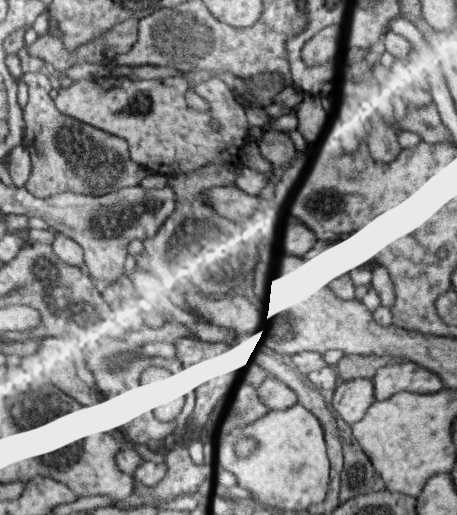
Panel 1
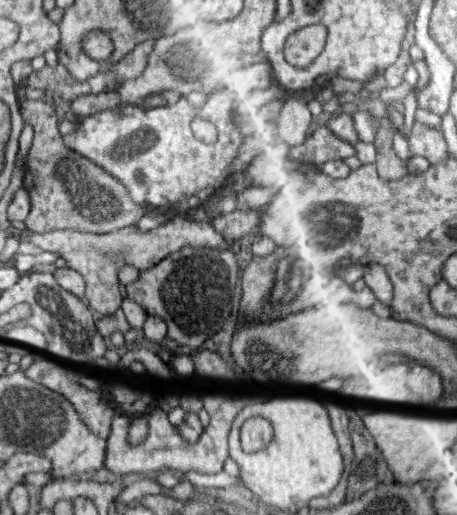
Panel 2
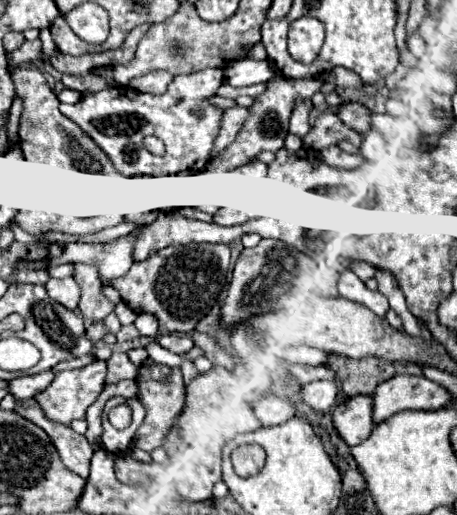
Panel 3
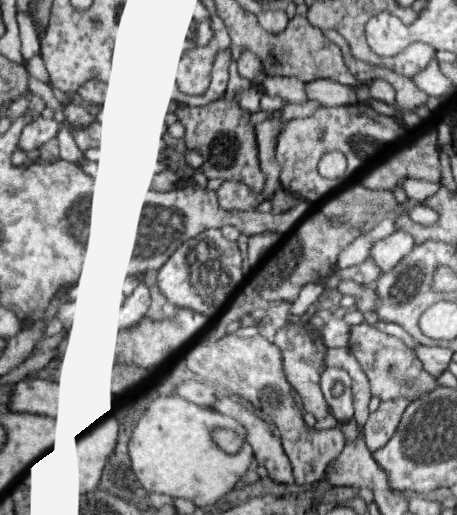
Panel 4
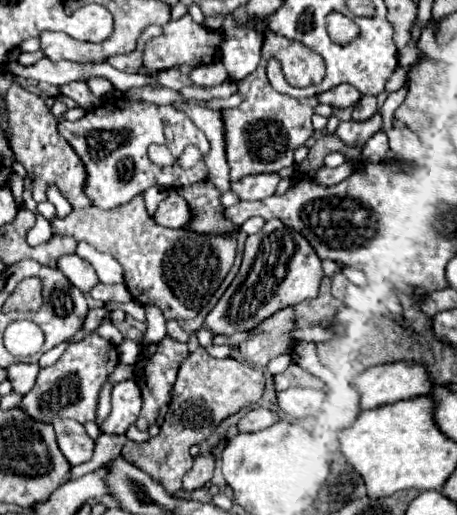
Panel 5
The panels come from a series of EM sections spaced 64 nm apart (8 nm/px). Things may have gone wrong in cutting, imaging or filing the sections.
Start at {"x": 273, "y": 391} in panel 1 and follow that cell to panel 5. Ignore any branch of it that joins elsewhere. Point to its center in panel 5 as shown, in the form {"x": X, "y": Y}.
{"x": 259, "y": 419}

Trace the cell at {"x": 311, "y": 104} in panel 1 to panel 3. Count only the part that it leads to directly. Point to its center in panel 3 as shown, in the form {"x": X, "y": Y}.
{"x": 300, "y": 126}

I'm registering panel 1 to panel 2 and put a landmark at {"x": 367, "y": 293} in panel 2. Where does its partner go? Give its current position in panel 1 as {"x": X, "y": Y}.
{"x": 371, "y": 299}

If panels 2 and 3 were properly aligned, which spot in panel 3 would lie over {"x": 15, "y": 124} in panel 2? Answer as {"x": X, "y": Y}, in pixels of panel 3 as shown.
{"x": 9, "y": 88}

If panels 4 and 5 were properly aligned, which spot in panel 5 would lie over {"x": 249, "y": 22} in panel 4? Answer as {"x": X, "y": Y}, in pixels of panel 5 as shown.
{"x": 243, "y": 15}

